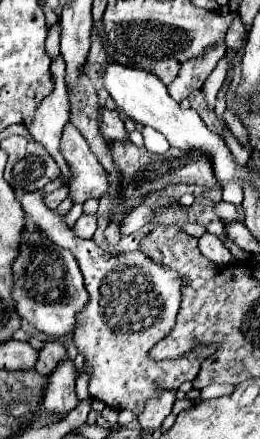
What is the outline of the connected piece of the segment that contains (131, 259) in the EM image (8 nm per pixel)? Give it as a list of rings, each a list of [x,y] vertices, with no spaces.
[[[42,192],[24,194],[22,208],[54,244],[70,250],[76,256],[84,274],[88,302],[86,308],[82,308],[82,316],[78,316],[74,344],[78,352],[86,356],[86,362],[92,368],[88,386],[90,396],[106,402],[110,408],[140,414],[146,400],[154,396],[158,388],[178,390],[182,382],[192,382],[200,370],[200,364],[216,350],[214,346],[196,346],[196,356],[186,354],[180,360],[154,362],[148,358],[148,350],[174,326],[180,306],[182,278],[176,272],[154,264],[138,250],[128,254],[108,254],[92,240],[76,238],[74,232],[70,232],[72,228],[62,222],[56,210],[46,208]]]

